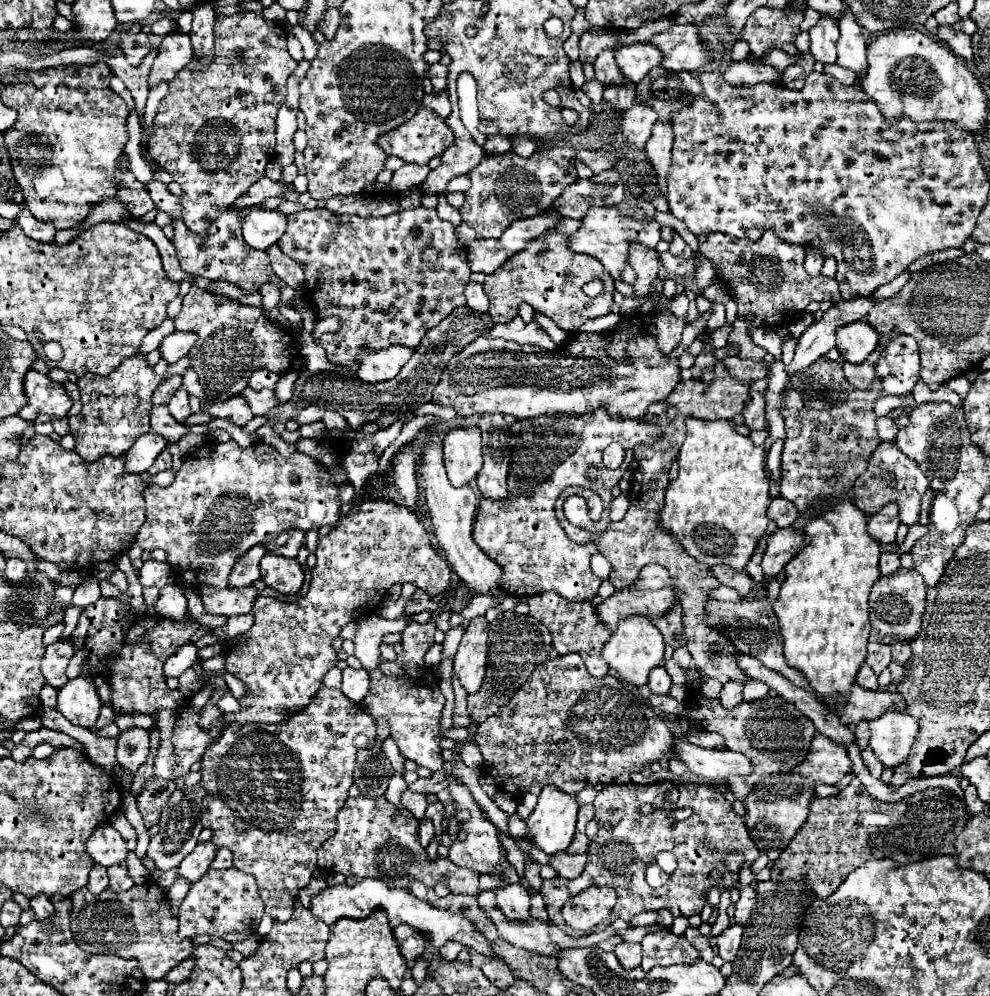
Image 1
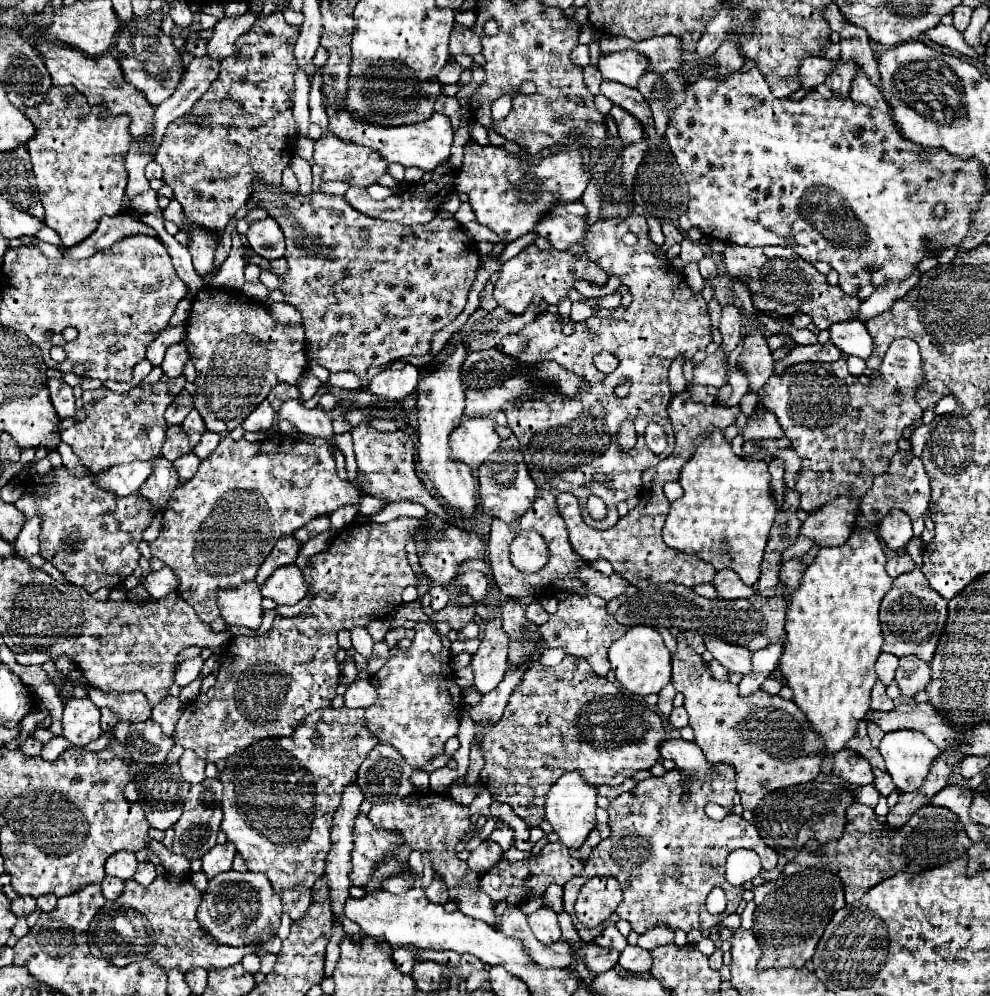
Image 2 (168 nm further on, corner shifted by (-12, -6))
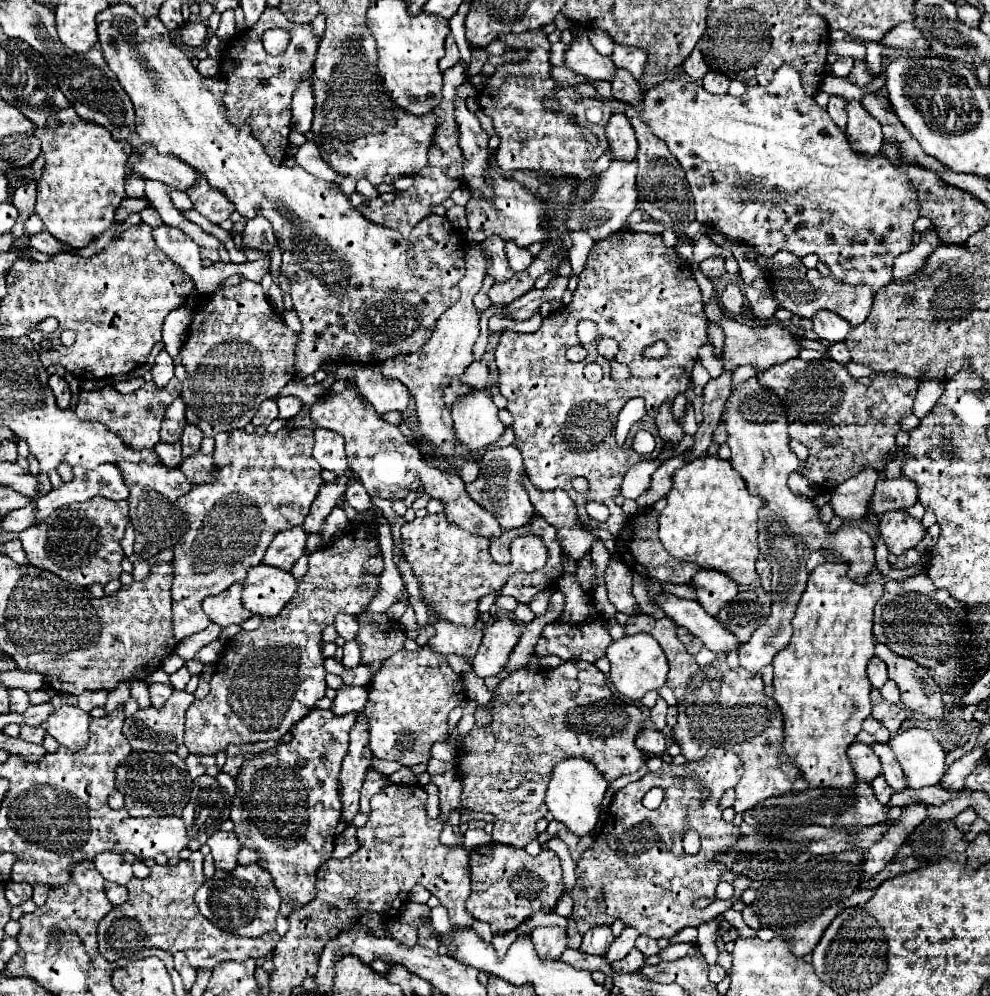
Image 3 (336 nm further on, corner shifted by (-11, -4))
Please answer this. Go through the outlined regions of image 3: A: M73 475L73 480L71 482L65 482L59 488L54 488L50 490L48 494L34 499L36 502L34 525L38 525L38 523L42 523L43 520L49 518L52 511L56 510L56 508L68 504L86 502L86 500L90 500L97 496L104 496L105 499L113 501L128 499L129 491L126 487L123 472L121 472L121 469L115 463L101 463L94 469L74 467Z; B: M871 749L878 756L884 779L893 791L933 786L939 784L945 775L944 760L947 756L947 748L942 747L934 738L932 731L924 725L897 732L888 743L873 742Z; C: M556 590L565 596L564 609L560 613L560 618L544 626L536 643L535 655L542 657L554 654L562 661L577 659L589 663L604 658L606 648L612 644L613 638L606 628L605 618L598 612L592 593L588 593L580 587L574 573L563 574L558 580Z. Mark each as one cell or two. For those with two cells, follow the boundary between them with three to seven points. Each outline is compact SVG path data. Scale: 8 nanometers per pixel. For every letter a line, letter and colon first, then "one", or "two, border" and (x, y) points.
A: one
B: two, border (887, 743), (900, 766), (904, 776), (905, 787)
C: one

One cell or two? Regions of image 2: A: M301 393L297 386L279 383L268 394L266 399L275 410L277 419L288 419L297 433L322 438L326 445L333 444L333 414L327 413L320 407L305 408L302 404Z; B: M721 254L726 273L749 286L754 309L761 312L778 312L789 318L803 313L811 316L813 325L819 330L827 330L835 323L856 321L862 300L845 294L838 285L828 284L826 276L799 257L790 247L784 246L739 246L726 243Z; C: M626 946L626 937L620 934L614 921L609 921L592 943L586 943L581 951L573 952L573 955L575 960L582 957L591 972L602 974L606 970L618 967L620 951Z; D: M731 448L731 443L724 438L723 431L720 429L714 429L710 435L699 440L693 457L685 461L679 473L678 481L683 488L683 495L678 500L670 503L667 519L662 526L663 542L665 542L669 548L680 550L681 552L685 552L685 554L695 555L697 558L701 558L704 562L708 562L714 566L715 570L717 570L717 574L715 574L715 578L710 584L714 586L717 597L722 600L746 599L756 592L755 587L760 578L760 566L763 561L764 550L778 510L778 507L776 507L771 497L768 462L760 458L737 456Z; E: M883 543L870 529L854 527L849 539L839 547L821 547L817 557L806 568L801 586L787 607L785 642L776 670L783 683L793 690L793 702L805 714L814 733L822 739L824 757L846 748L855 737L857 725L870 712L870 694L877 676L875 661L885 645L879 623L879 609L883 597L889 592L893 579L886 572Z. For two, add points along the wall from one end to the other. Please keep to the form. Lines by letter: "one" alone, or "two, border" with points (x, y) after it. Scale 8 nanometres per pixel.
A: two, border (299, 400), (289, 399), (276, 412)
B: one
C: two, border (591, 943), (605, 947), (619, 951)
D: two, border (717, 571), (722, 568), (732, 569), (743, 582), (754, 588)
E: one

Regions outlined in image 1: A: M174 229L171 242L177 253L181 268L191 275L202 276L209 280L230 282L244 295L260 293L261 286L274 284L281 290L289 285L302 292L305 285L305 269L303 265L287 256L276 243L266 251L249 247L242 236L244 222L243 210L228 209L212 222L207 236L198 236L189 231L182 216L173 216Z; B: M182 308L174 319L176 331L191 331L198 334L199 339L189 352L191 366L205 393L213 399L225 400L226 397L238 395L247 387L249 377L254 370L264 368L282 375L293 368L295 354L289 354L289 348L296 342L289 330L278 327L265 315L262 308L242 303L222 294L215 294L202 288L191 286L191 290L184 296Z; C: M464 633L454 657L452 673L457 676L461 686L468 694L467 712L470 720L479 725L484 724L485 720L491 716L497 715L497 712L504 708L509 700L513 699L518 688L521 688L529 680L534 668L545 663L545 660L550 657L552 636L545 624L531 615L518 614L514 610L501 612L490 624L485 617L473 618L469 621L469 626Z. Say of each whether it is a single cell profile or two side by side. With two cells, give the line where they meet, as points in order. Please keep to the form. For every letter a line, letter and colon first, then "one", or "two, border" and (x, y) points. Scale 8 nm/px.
A: two, border (266, 251), (272, 269), (286, 284)
B: one
C: two, border (490, 624), (487, 630), (487, 661), (485, 663), (484, 676), (477, 690), (468, 695)

